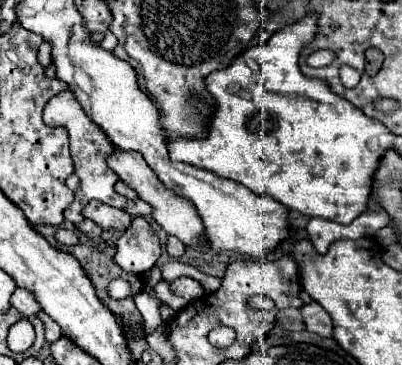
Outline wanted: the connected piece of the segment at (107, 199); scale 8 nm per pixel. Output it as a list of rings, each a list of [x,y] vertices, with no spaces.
[[[65,90],[63,94],[57,94],[55,98],[51,98],[49,104],[45,106],[43,120],[47,124],[51,124],[51,126],[63,126],[63,128],[67,128],[67,132],[69,132],[69,144],[71,144],[71,158],[75,162],[75,174],[81,180],[81,186],[75,192],[73,204],[65,210],[65,218],[69,222],[73,222],[73,224],[83,222],[85,220],[83,214],[81,214],[83,212],[83,206],[87,206],[87,202],[93,200],[93,198],[99,200],[99,202],[105,202],[109,206],[123,208],[129,200],[115,192],[113,186],[119,180],[119,176],[115,176],[115,172],[111,172],[109,166],[107,166],[107,162],[105,162],[105,158],[113,150],[113,144],[103,134],[103,130],[99,130],[99,126],[95,126],[95,122],[91,122],[87,118],[87,114],[83,114],[83,106],[79,106],[79,100],[75,98],[75,94],[71,94],[69,90]]]

